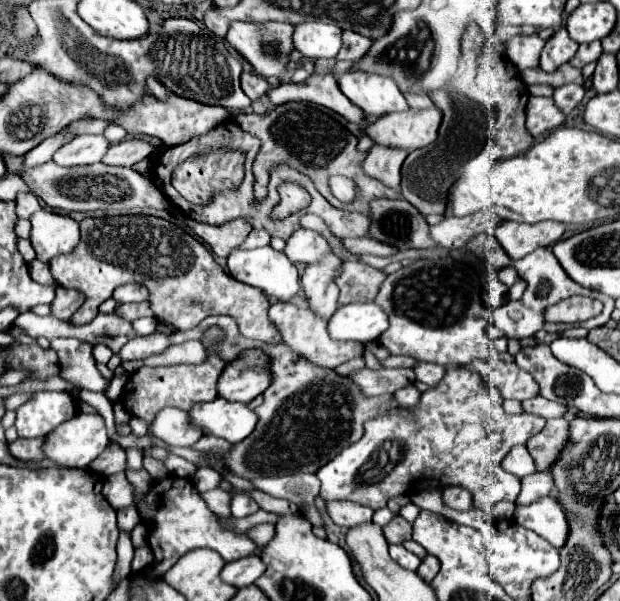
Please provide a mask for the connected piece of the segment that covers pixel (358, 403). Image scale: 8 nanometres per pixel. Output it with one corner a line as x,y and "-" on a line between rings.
208,316
204,318
196,328
190,330
176,330
170,334
170,344
182,344
186,340
202,340
202,334
206,328
210,326
220,326
226,332
226,340
218,346
218,354
226,360
232,362
232,358
236,358
236,354
240,354
246,348
252,346
260,346
268,356
270,356
270,370
272,370
272,388
268,388
264,392
264,404
256,408
258,414
258,424
256,430
242,440
240,444
236,444
226,456
216,456
210,454
212,458
224,458
226,466
230,468
230,472
242,476
242,478
254,478
254,476
286,476
286,474
296,474
296,472
316,472
318,468
322,468
324,464
328,464
330,460
334,460
346,446
358,442
364,434
364,424
372,418
384,416
388,412
396,412
402,410
402,406
394,400
392,394
382,394
382,396
364,396
364,392
352,382
350,376
342,376
336,374
332,368
320,368
314,362
306,360
304,356
296,354
286,342
278,342
278,344
262,344
262,342
254,342
244,338
242,334
238,334
238,324
234,318
228,316

